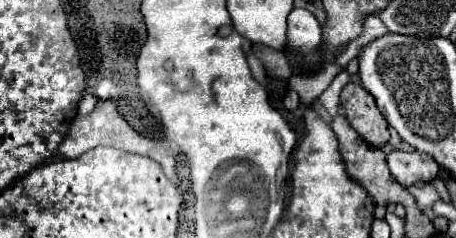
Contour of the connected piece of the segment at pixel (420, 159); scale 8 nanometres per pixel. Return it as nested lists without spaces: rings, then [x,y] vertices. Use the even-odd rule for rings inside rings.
[[[393,151],[387,155],[387,165],[391,169],[391,175],[403,187],[409,187],[417,181],[431,181],[439,173],[437,163],[431,161],[429,155],[423,155],[417,151],[413,151],[413,153]]]

